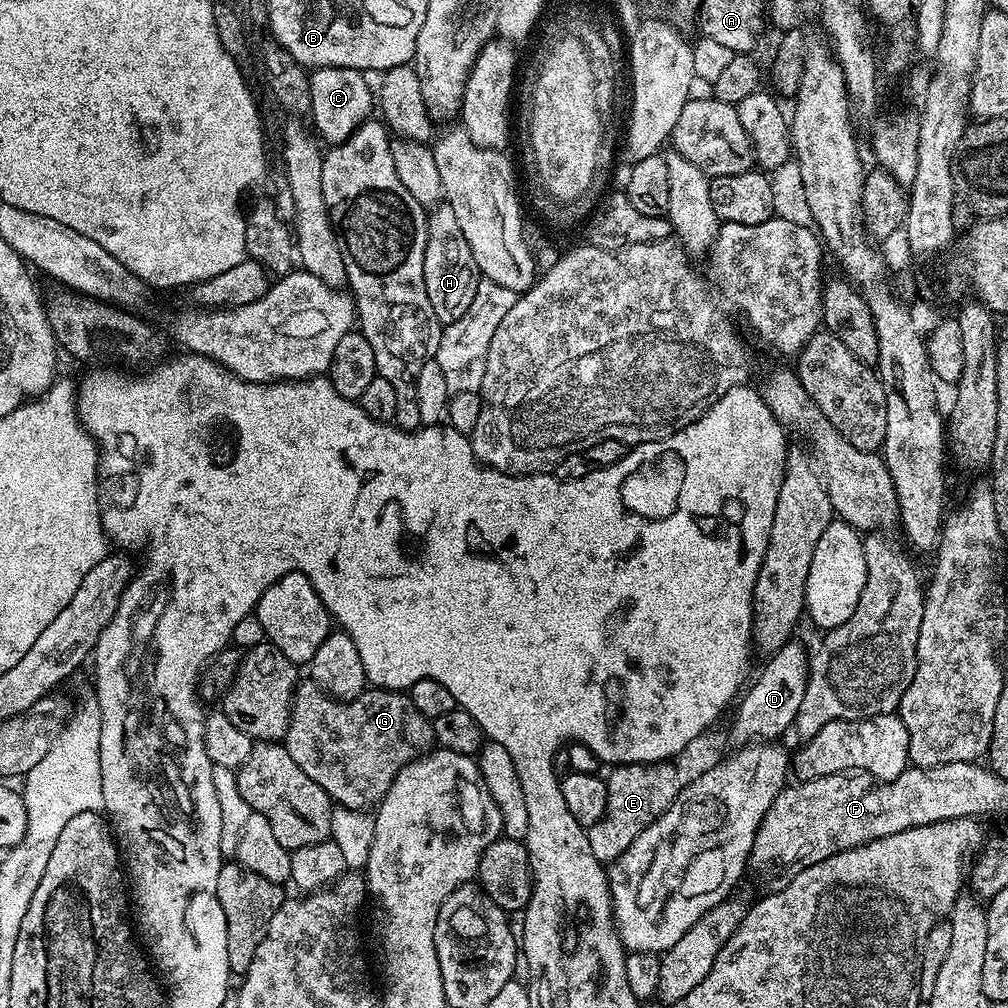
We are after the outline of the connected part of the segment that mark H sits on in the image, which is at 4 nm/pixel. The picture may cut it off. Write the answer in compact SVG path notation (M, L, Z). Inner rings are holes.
M447 202L435 205L428 212L424 277L430 306L434 306L434 314L442 326L462 318L462 314L469 309L482 279L478 266L474 262L474 254L470 251L470 242L466 242L466 234L462 234L462 226L458 226L458 218Z

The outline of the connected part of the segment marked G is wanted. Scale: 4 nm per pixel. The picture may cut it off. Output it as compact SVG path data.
M311 678L301 679L296 685L296 692L292 695L292 713L290 714L290 722L288 723L288 732L283 738L283 745L287 748L290 758L294 758L294 762L298 762L298 766L302 766L302 770L306 773L306 778L314 778L314 782L318 782L318 786L322 786L322 790L326 790L326 794L339 807L349 808L350 811L360 811L375 809L380 803L381 798L386 794L386 790L390 790L390 786L394 782L394 778L398 774L398 770L402 770L402 766L406 766L410 762L414 762L418 757L425 755L433 747L436 735L432 729L432 720L425 717L419 712L417 706L411 700L408 694L400 690L390 688L369 687L361 692L358 698L349 700L337 700L334 696L329 696L315 680Z

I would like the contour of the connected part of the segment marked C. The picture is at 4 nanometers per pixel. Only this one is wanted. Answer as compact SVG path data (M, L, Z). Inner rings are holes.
M318 68L309 75L311 127L325 145L346 142L346 138L350 138L350 134L354 134L354 130L373 115L374 88L368 85L368 80L365 73L353 68Z

